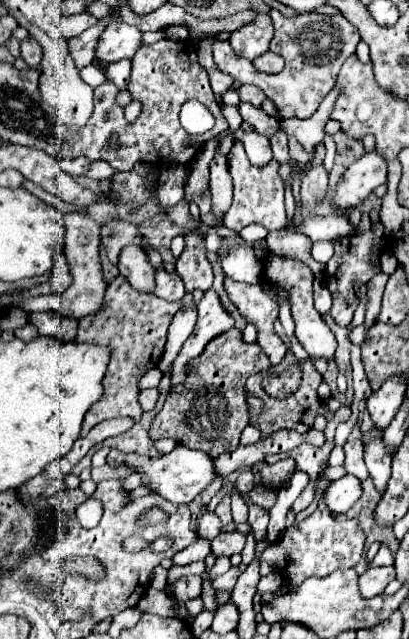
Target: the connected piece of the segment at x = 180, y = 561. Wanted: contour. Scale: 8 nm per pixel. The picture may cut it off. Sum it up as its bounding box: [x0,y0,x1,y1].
[173,539,211,565]

